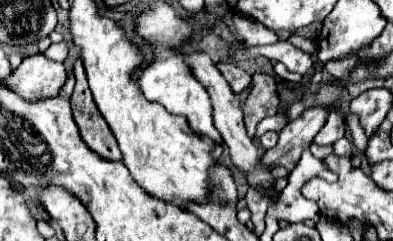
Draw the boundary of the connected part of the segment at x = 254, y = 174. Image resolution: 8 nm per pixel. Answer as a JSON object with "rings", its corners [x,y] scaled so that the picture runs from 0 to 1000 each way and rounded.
{"rings":[[[468,212],[463,220],[468,237],[468,261],[483,278],[483,295],[494,295],[494,320],[519,353],[519,369],[529,378],[534,394],[534,419],[539,419],[539,444],[545,444],[545,527],[560,544],[570,593],[580,602],[585,618],[585,651],[590,651],[590,676],[601,693],[611,693],[616,710],[631,718],[631,759],[646,768],[646,776],[672,776],[682,793],[682,809],[697,826],[697,793],[692,793],[692,768],[697,768],[697,734],[687,726],[682,701],[662,693],[656,668],[662,668],[662,635],[651,618],[651,602],[641,593],[641,577],[626,560],[626,535],[621,535],[621,502],[616,502],[616,452],[611,452],[611,402],[601,386],[585,378],[585,353],[575,344],[570,311],[550,286],[550,270],[534,253],[529,228],[519,228],[514,212]]]}

